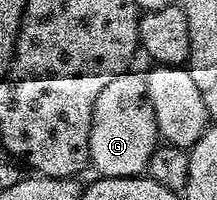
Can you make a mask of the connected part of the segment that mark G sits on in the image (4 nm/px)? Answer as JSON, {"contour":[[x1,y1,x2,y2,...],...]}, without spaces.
{"contour":[[127,70,107,86,103,94,95,98,95,110,89,135,89,162,98,168,102,177,139,176,149,167,151,154,159,146,155,114,147,94,147,82,139,71]]}

